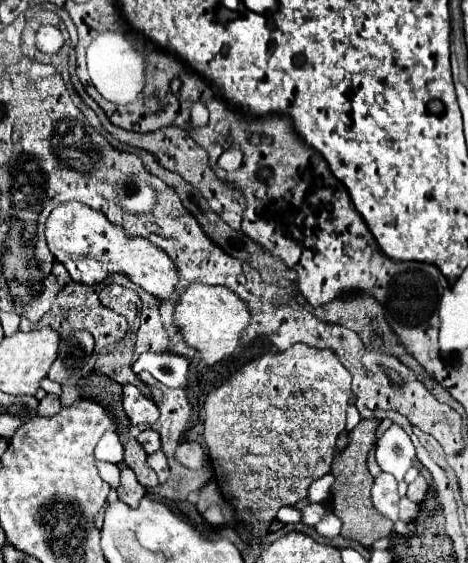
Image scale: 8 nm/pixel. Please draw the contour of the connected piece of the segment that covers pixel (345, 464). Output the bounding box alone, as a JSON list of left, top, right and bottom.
[332,419,394,547]

